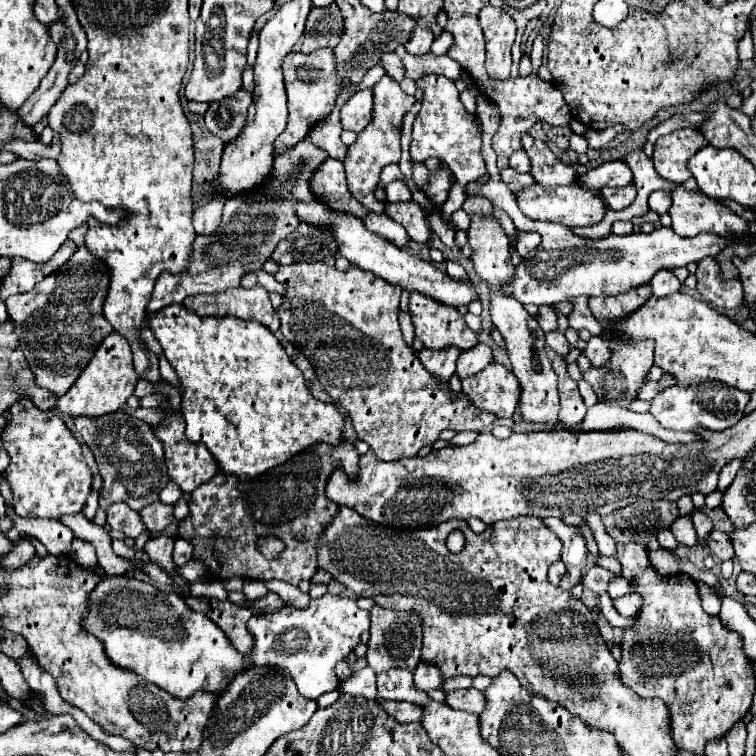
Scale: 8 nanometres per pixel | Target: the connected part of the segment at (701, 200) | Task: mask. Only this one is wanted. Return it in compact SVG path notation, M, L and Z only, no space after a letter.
M682 185L670 191L672 195L672 205L668 209L668 215L672 217L672 229L674 233L682 235L682 237L696 237L702 231L710 231L710 233L718 233L722 237L742 237L748 235L748 225L742 217L738 217L734 211L730 211L730 207L722 205L716 199L708 199L708 195L704 195L702 191L688 191Z

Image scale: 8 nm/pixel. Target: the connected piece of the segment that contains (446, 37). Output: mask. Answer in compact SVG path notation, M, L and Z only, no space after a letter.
M442 31L442 33L440 33L440 37L432 43L432 53L434 53L434 55L446 55L446 53L448 53L448 49L450 49L450 45L452 45L452 41L454 41L452 33Z

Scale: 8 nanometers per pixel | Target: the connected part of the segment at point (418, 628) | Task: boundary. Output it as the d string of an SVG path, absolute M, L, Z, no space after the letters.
M372 607L370 611L370 641L368 641L368 667L374 669L374 673L388 671L392 667L402 667L408 671L414 671L416 665L420 663L420 647L422 647L422 625L420 619L408 611L392 611L392 609L382 609L382 607Z

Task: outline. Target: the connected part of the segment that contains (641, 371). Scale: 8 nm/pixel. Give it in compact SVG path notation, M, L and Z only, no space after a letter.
M612 339L610 347L612 347L612 359L610 359L610 363L604 365L602 369L590 367L582 375L584 375L584 379L588 383L592 383L592 389L598 395L600 401L604 401L604 403L616 403L620 407L628 407L628 403L636 399L636 391L646 383L646 375L648 375L648 371L652 367L654 343L652 341L632 343L632 341Z

